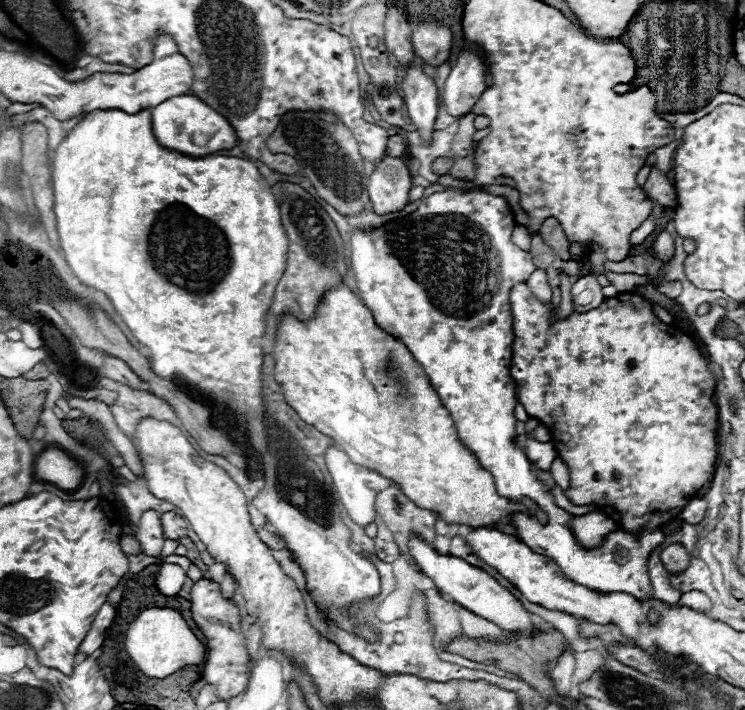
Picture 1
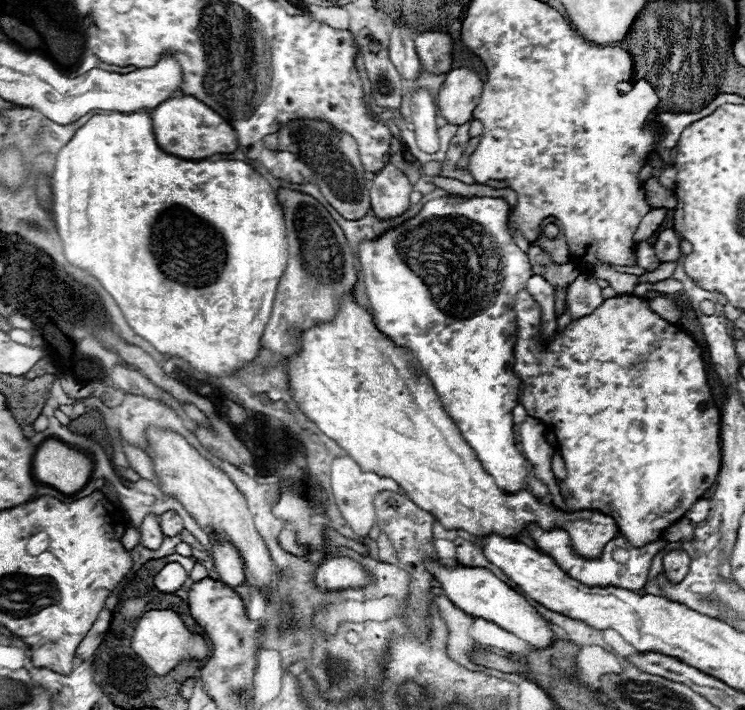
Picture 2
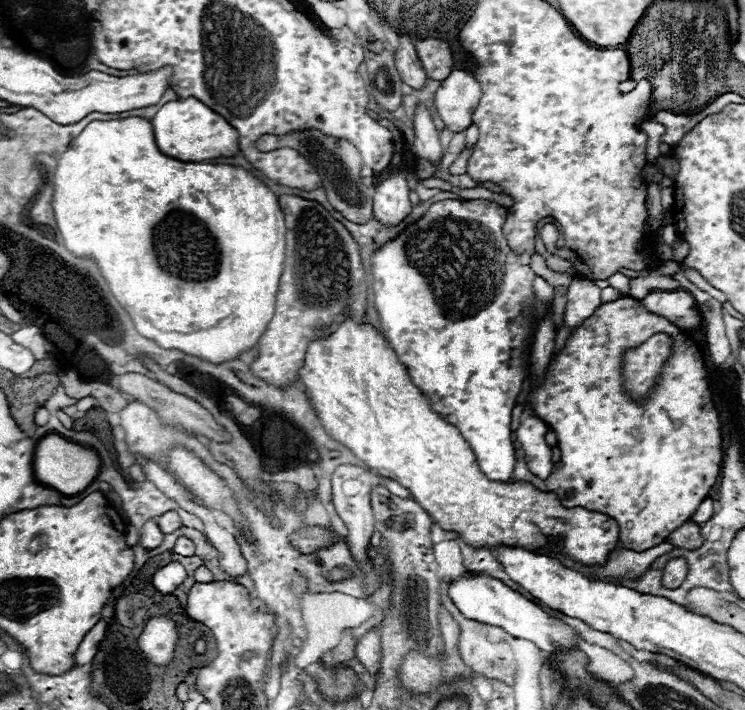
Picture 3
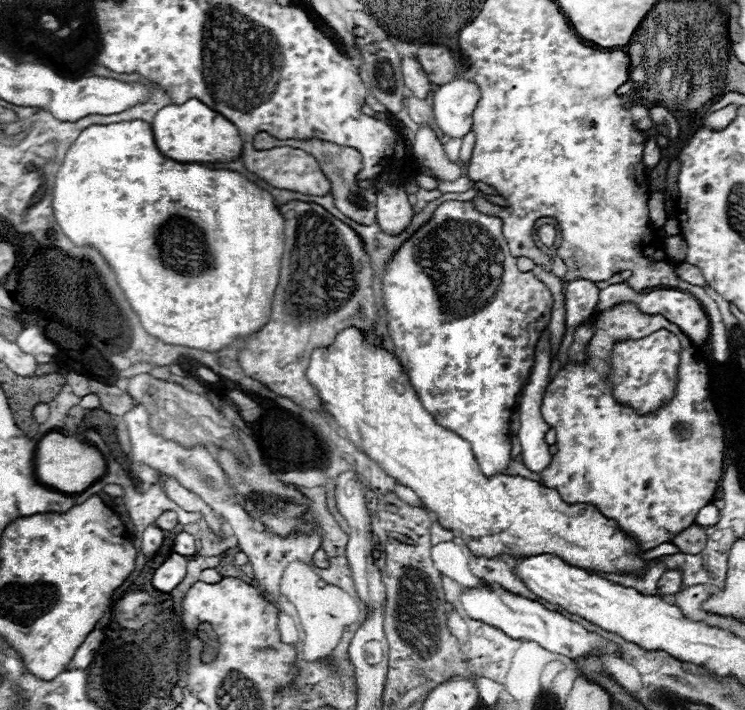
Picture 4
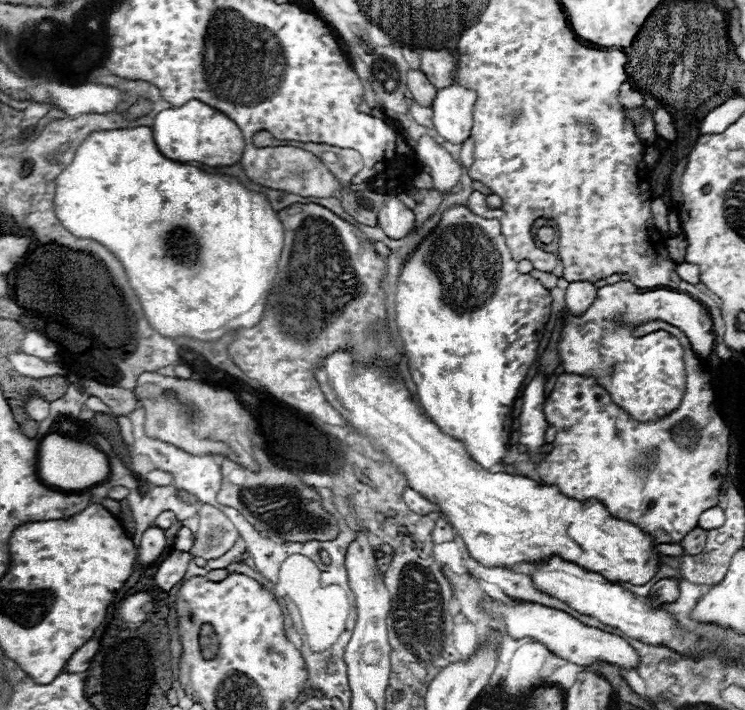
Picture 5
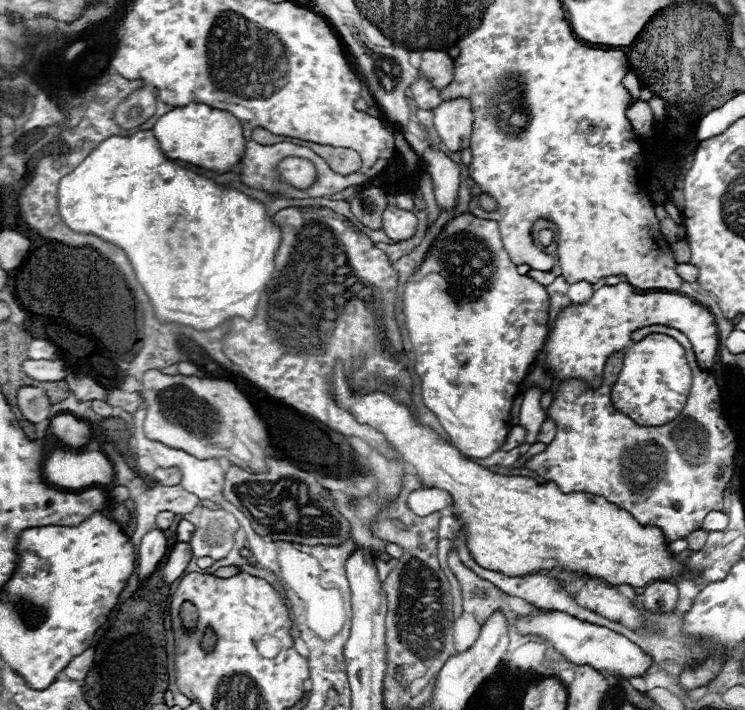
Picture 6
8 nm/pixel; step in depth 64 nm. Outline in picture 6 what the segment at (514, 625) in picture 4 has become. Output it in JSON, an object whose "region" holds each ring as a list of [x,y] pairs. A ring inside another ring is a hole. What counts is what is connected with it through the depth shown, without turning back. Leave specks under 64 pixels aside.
{"region":[[[546,612],[540,618],[520,618],[516,628],[524,634],[538,634],[546,638],[566,660],[570,660],[572,664],[590,664],[592,668],[606,674],[610,682],[618,682],[620,678],[628,680],[634,676],[644,676],[644,672],[652,664],[652,656],[644,654],[642,648],[630,642],[626,636],[616,634],[604,626],[576,620],[564,612]]]}

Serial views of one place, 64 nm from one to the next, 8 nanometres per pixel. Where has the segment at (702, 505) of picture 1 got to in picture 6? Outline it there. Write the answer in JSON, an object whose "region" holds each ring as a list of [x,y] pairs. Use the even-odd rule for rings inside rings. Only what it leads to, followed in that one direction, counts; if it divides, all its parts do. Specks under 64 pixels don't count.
{"region":[[[710,512],[702,522],[702,528],[708,532],[724,530],[726,526],[728,526],[728,514],[724,514],[724,512]]]}

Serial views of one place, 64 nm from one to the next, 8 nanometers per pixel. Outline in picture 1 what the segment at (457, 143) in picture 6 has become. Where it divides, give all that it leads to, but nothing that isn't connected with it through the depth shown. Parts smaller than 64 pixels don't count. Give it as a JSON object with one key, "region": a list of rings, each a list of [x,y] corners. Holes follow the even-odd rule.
{"region":[[[464,50],[440,92],[446,112],[464,118],[472,112],[486,86],[486,70],[480,56],[474,50]]]}

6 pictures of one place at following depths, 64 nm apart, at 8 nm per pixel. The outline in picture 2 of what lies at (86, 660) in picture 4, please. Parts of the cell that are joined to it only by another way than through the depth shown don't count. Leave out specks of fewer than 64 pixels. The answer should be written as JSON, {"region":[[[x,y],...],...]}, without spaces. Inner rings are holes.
{"region":[[[102,610],[102,612],[98,614],[98,620],[96,620],[94,626],[88,630],[86,638],[80,642],[80,646],[78,646],[78,650],[76,650],[76,656],[78,656],[78,658],[82,658],[82,660],[92,658],[92,654],[96,652],[96,648],[98,648],[100,642],[104,640],[104,634],[106,634],[106,630],[108,630],[108,626],[110,626],[110,620],[112,620],[112,614],[110,614],[108,610]]]}

